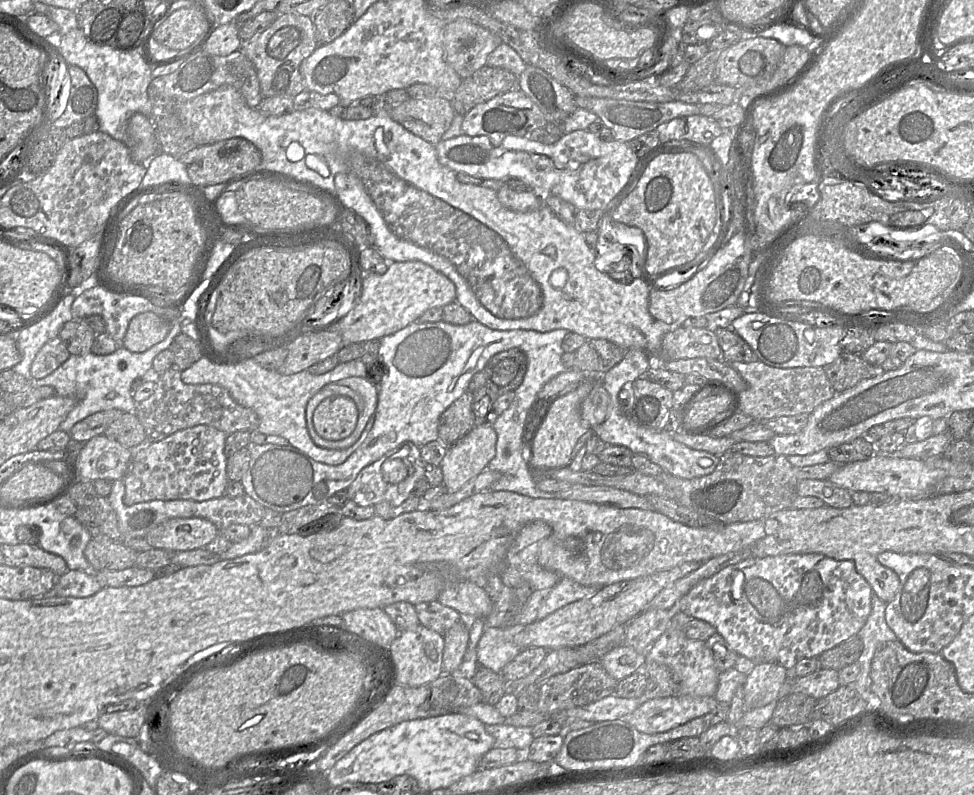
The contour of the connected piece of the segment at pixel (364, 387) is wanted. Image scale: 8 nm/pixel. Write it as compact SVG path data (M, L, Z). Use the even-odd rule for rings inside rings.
M352 376L331 383L337 383L340 386L346 386L356 391L362 397L364 401L364 407L362 409L362 412L359 412L358 421L354 431L348 437L342 440L326 440L316 432L313 421L313 428L310 428L307 424L309 434L313 441L323 448L343 446L357 440L359 435L362 434L361 432L364 429L366 421L369 421L370 417L375 414L378 403L377 380L371 379L370 376L368 378Z

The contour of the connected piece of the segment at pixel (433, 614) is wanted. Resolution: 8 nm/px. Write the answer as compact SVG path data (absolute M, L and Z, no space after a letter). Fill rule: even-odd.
M437 600L430 601L430 602L421 602L414 605L414 607L417 612L420 625L423 625L426 628L433 630L441 635L443 635L447 630L449 630L455 623L463 621L467 626L468 619L473 619L473 618L464 618L458 611L441 604Z

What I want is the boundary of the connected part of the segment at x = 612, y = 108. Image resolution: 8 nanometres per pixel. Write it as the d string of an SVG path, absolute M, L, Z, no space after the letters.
M575 96L577 107L586 109L597 115L602 122L612 130L614 139L629 143L642 134L656 129L660 124L677 117L699 115L697 104L686 103L679 100L668 102L644 102L626 99L590 98Z

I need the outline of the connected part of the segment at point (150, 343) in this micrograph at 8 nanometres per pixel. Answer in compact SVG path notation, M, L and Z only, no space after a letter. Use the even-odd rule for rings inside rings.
M153 312L137 314L129 323L122 345L131 352L143 353L163 341L171 330L170 323Z

